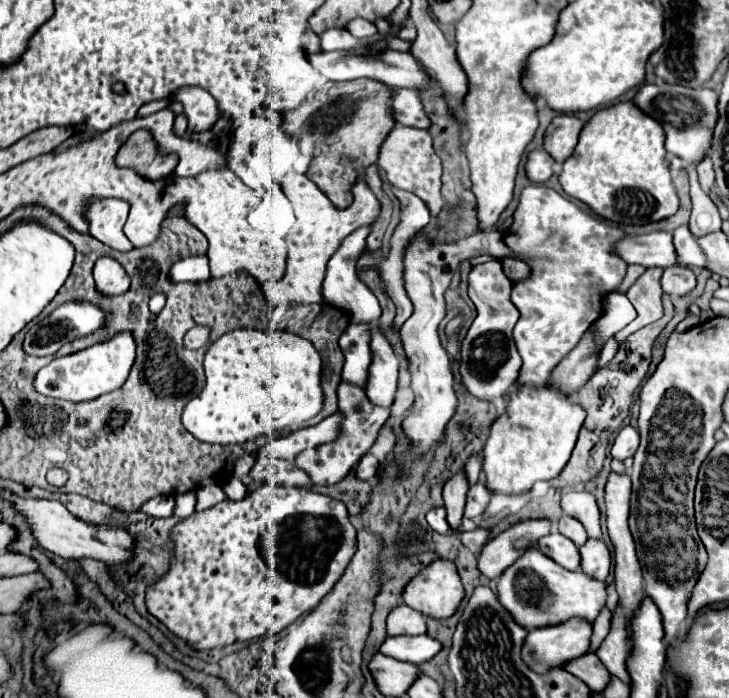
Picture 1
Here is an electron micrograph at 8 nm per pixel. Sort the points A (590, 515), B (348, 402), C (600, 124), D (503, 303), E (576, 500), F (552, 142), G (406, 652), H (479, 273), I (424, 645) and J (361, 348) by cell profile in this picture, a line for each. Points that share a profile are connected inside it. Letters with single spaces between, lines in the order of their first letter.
A E
B
C
D H
F
G I
J

